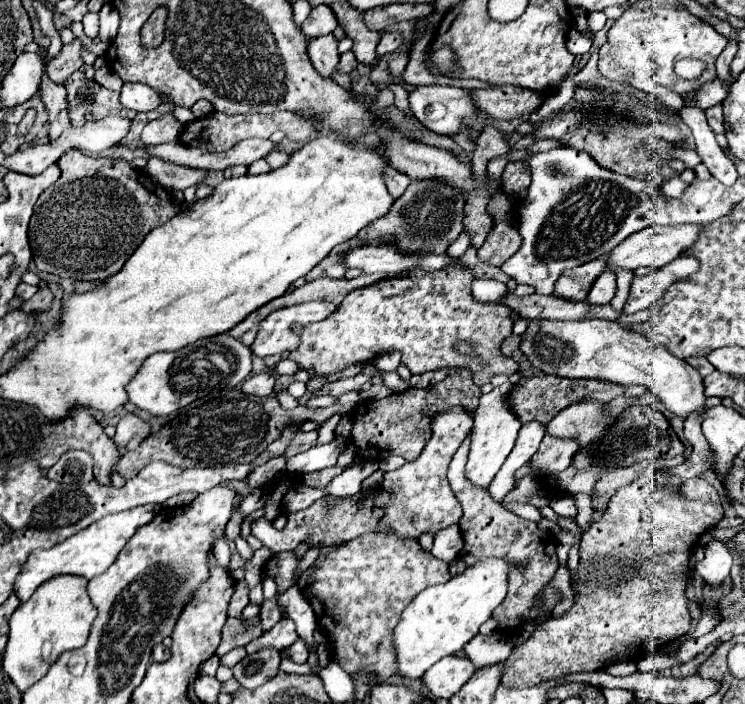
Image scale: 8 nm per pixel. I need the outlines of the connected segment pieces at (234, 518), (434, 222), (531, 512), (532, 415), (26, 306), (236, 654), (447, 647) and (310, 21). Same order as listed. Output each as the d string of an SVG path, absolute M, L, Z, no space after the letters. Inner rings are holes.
M239 507L236 512L234 512L226 525L225 536L227 539L234 541L237 537L241 535L241 525L242 525L242 514L240 513Z
M416 180L410 182L406 192L392 204L390 212L380 220L374 220L358 232L358 238L364 242L384 240L388 236L396 236L392 244L406 252L436 252L446 254L450 242L454 242L462 232L464 220L464 204L466 200L448 184L440 180Z
M502 500L502 506L504 508L508 508L510 512L514 512L516 516L520 516L520 518L524 518L524 520L540 520L542 516L540 516L540 512L538 512L538 508L534 508L534 506L528 506L528 504L518 504L518 502L510 502L510 504L506 504L504 500Z
M512 334L504 340L504 346L514 346L514 354L510 354L518 368L520 380L514 384L514 390L508 396L510 408L516 412L516 416L520 418L522 424L526 422L540 422L540 424L548 424L548 420L552 420L552 416L556 416L556 412L562 412L564 408L568 408L568 404L576 404L576 400L600 400L600 402L610 402L616 396L622 396L622 392L626 390L624 386L618 384L608 384L608 382L598 382L598 380L568 380L568 378L558 378L558 376L548 376L540 370L536 370L532 364L528 364L526 356L520 352L520 336Z
M44 288L44 290L38 290L30 300L22 302L18 310L22 310L22 312L38 312L38 310L48 308L50 302L52 302L52 292Z
M234 648L234 650L230 650L228 654L224 654L224 656L220 658L220 664L222 664L222 666L230 666L230 668L234 668L244 656L246 656L244 648Z
M484 558L472 568L466 568L456 578L446 584L430 586L404 608L398 626L394 628L394 652L396 652L396 674L416 680L432 664L444 656L454 656L464 650L464 646L478 634L478 628L490 618L496 604L506 596L506 574L508 562L498 558ZM488 576L488 580L486 580Z
M314 6L310 16L302 24L302 32L308 38L316 38L316 36L332 34L336 26L338 26L338 20L334 18L334 12L328 6Z

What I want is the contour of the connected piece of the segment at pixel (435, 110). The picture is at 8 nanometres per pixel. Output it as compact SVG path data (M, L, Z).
M418 86L410 92L410 110L418 118L422 126L426 126L430 132L440 136L456 136L462 128L472 128L478 120L478 108L470 98L470 90L458 88L458 86Z

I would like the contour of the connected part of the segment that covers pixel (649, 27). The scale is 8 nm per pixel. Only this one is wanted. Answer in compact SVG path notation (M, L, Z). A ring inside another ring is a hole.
M628 6L622 18L618 18L608 30L608 44L619 58L619 70L625 81L648 94L654 92L668 107L681 109L684 106L683 98L675 92L690 92L700 88L706 80L712 80L716 76L714 62L726 48L728 40L684 8L634 10ZM680 58L698 58L706 64L706 70L696 80L684 80L674 72L674 64ZM655 80L658 84L652 84Z

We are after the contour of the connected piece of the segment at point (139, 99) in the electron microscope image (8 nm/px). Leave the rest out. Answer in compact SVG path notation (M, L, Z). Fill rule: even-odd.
M124 84L120 92L120 102L124 108L136 112L150 112L156 110L160 104L164 104L162 94L146 84Z

